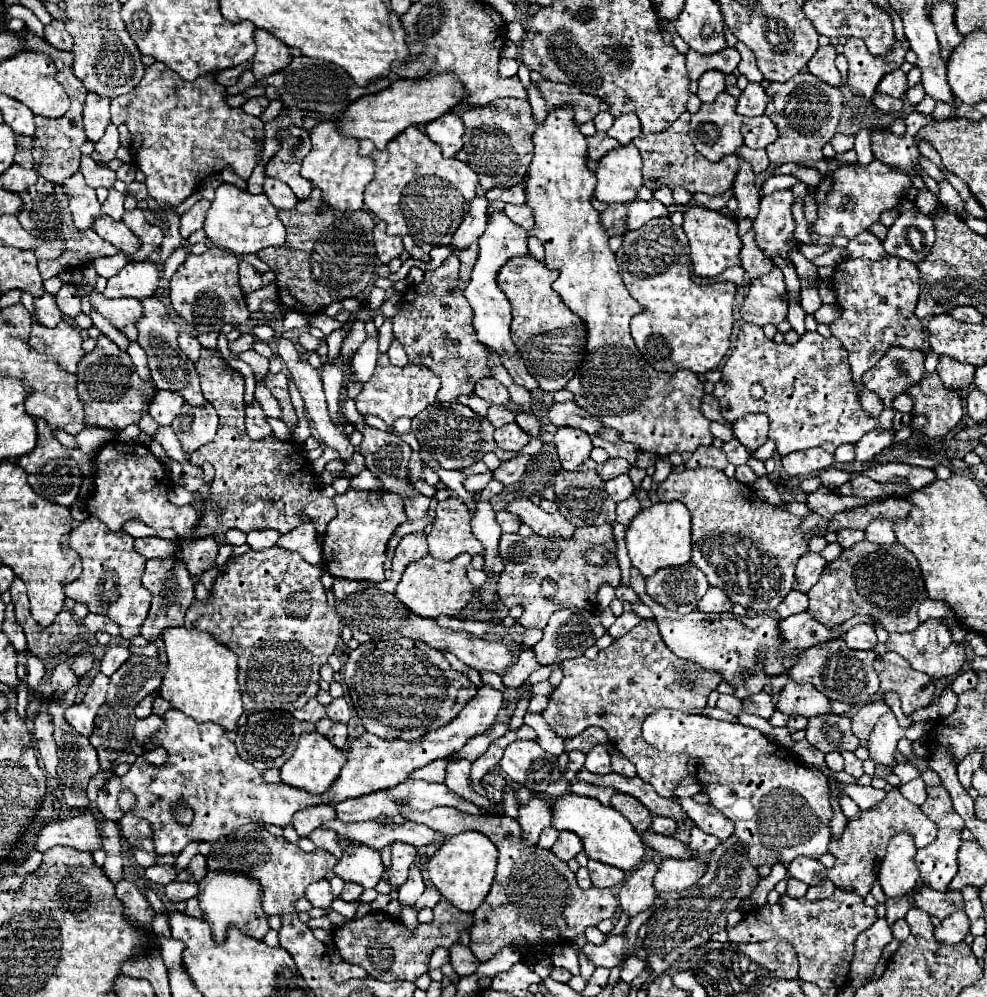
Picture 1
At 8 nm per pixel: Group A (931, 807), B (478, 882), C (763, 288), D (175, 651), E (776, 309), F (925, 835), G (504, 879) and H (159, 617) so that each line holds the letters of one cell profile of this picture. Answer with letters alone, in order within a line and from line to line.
A
B
C E
D
F
G
H

